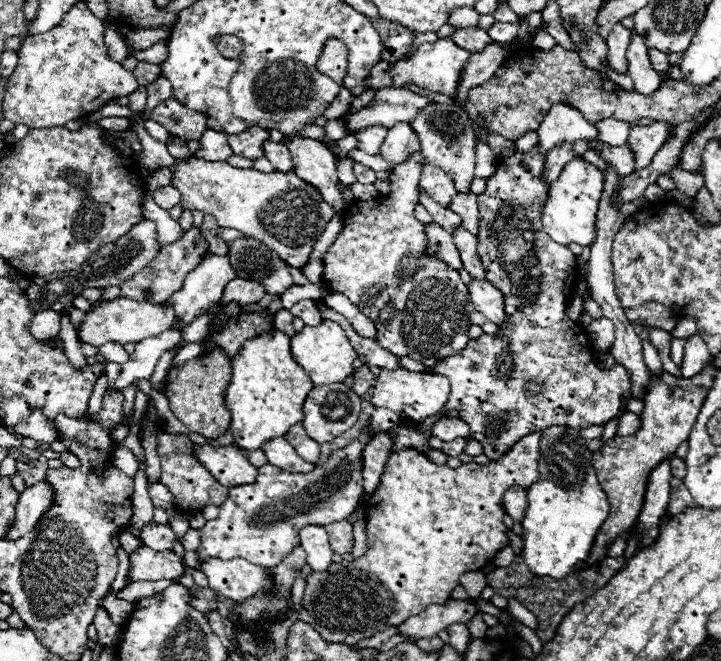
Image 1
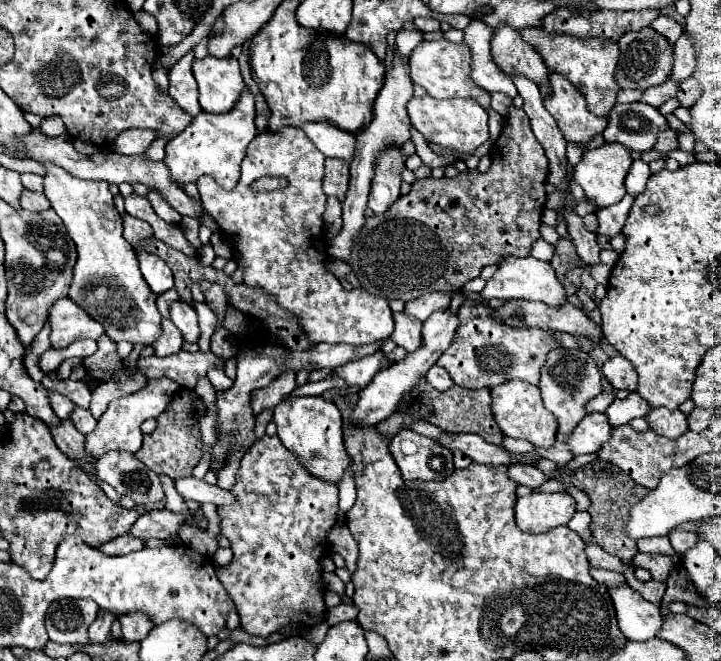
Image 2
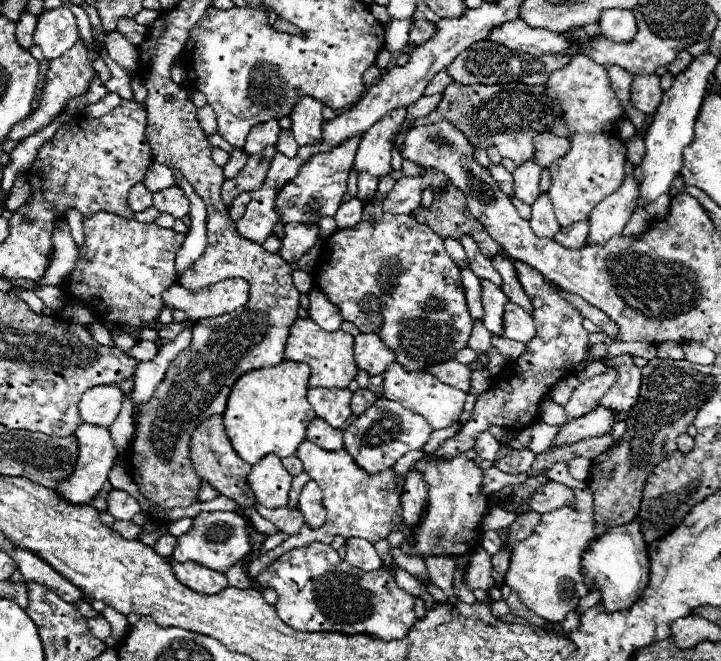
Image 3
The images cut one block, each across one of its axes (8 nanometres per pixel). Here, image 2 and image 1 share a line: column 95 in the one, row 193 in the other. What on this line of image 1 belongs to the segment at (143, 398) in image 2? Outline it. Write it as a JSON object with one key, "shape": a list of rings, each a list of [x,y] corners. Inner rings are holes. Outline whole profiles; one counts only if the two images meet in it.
{"shape":[[[426,164],[422,168],[422,178],[420,178],[420,186],[426,188],[426,192],[444,208],[448,208],[452,196],[456,194],[456,186],[454,180],[442,172],[438,166],[430,166]]]}

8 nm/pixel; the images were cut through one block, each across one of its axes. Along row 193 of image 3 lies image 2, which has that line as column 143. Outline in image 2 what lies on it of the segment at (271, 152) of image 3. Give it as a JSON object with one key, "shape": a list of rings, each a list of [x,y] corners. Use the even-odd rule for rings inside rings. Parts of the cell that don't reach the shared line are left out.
{"shape":[[[124,216],[124,238],[136,252],[140,252],[138,244],[152,238],[152,234],[154,234],[154,230],[150,230],[150,226],[146,222],[136,220],[132,216]]]}

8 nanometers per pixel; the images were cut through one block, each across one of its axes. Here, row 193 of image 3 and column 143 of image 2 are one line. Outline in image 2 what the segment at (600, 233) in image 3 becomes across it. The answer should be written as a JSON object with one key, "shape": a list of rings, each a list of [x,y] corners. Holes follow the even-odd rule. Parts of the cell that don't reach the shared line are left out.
{"shape":[[[124,614],[118,618],[120,626],[122,626],[122,640],[124,642],[140,642],[148,636],[148,632],[152,630],[152,622],[150,618],[146,618],[144,614]]]}

